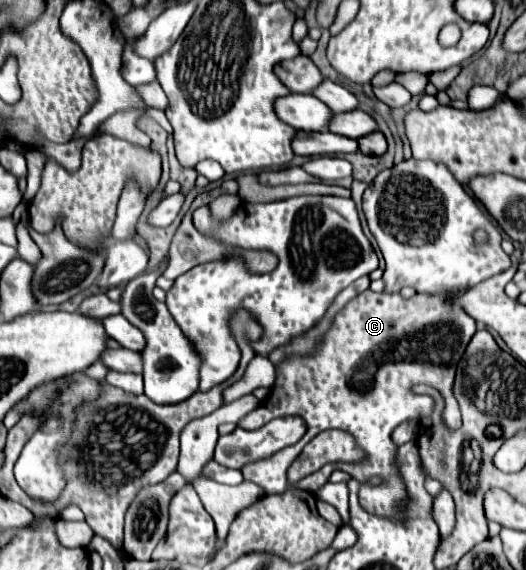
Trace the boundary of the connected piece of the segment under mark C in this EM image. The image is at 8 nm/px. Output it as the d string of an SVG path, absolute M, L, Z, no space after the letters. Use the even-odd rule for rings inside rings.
M463 288L461 292L455 290L451 294L439 294L439 296L427 296L427 294L415 294L413 298L403 298L401 294L377 294L371 290L361 292L357 298L353 298L333 320L331 330L325 334L323 338L323 346L317 350L317 354L313 358L291 358L287 362L283 362L281 366L277 366L277 380L267 396L267 404L259 404L257 410L249 412L243 420L241 420L241 428L245 430L257 430L261 426L265 426L267 422L275 420L275 418L283 418L283 416L299 416L305 420L307 424L307 432L305 436L293 444L287 446L279 452L275 452L273 456L261 458L257 462L247 464L245 468L241 468L241 474L245 480L255 482L257 486L261 486L265 490L265 494L283 494L291 488L285 472L289 470L289 466L293 464L293 460L301 454L303 446L319 432L329 430L329 428L339 428L345 430L349 434L355 436L355 440L363 446L363 450L367 452L367 460L365 462L349 462L349 464L327 464L321 470L317 470L313 476L303 478L301 482L293 484L301 490L307 492L317 492L331 476L333 470L345 470L349 472L353 478L357 478L359 482L363 482L363 508L369 514L377 514L395 522L405 522L405 510L411 502L409 494L407 494L407 486L403 482L403 478L399 476L399 468L397 468L397 446L391 440L391 432L407 422L407 420L423 420L427 418L433 408L435 408L435 400L431 396L417 396L411 394L407 390L407 386L413 384L429 384L433 388L437 388L443 396L445 396L445 422L451 428L459 428L461 426L461 412L459 412L459 404L457 398L453 394L453 380L455 380L455 372L457 372L457 364L461 360L461 356L465 354L465 348L469 344L469 340L475 334L475 320L457 304L457 300L467 292L469 288ZM371 476L381 476L383 484L379 486L369 486L365 484Z

